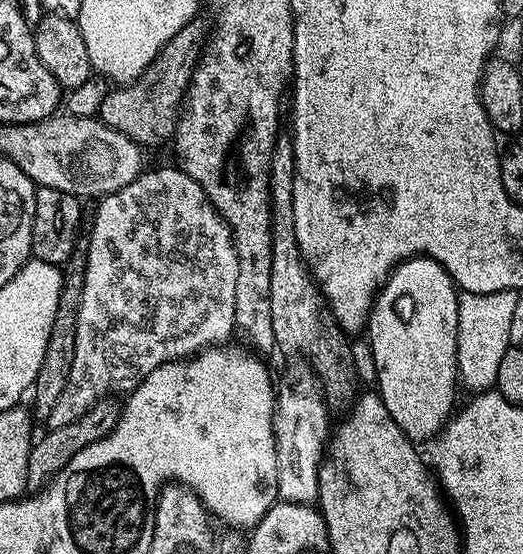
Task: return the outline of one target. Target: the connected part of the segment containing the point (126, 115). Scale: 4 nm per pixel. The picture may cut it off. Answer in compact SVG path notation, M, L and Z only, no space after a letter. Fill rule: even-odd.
M195 18L183 26L180 34L173 36L160 50L160 54L144 70L139 80L132 84L115 87L102 100L97 115L103 124L124 133L132 142L141 144L143 149L169 145L174 139L179 115L184 107L186 90L198 61L202 59L204 45L208 39L208 28L202 18Z

